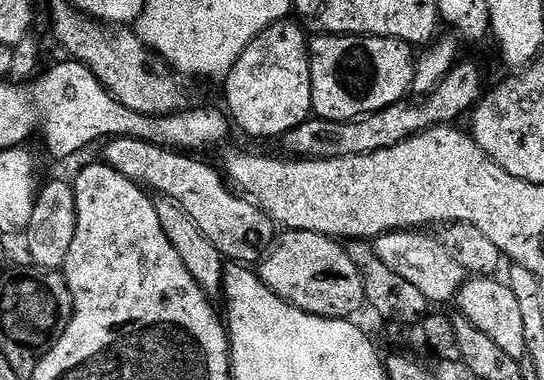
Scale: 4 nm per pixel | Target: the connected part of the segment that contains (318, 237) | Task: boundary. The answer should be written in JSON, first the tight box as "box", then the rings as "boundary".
{"box":[258,230,366,320],"boundary":[[[301,230],[285,231],[281,235],[273,241],[258,266],[265,286],[284,302],[319,318],[348,320],[363,311],[366,300],[362,276],[341,243],[320,233]]]}

